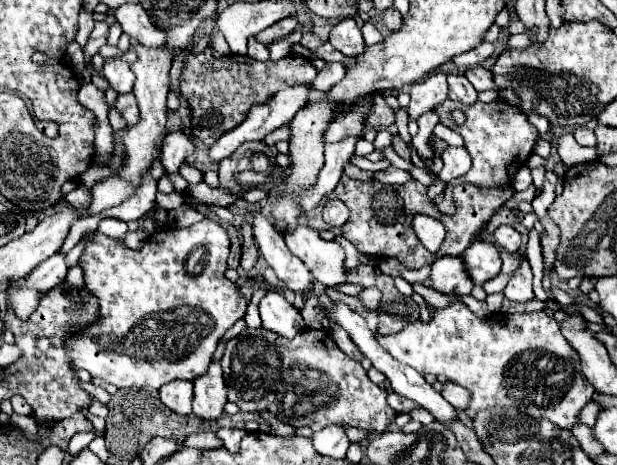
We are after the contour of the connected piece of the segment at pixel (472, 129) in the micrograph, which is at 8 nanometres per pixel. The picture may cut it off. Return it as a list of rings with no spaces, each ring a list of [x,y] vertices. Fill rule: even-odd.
[[[478,100],[472,106],[466,106],[464,114],[466,114],[466,122],[462,126],[456,126],[454,122],[450,122],[448,126],[464,138],[464,148],[472,156],[472,168],[470,168],[470,172],[452,180],[446,186],[444,200],[438,204],[438,208],[452,208],[452,214],[454,214],[452,188],[456,184],[468,182],[468,184],[474,184],[474,186],[480,186],[480,188],[512,186],[512,178],[518,172],[520,162],[522,164],[528,162],[530,154],[534,152],[534,144],[540,138],[538,130],[528,122],[526,114],[522,114],[522,110],[518,106],[502,102],[502,100],[494,100],[494,102],[488,102],[488,104]]]

